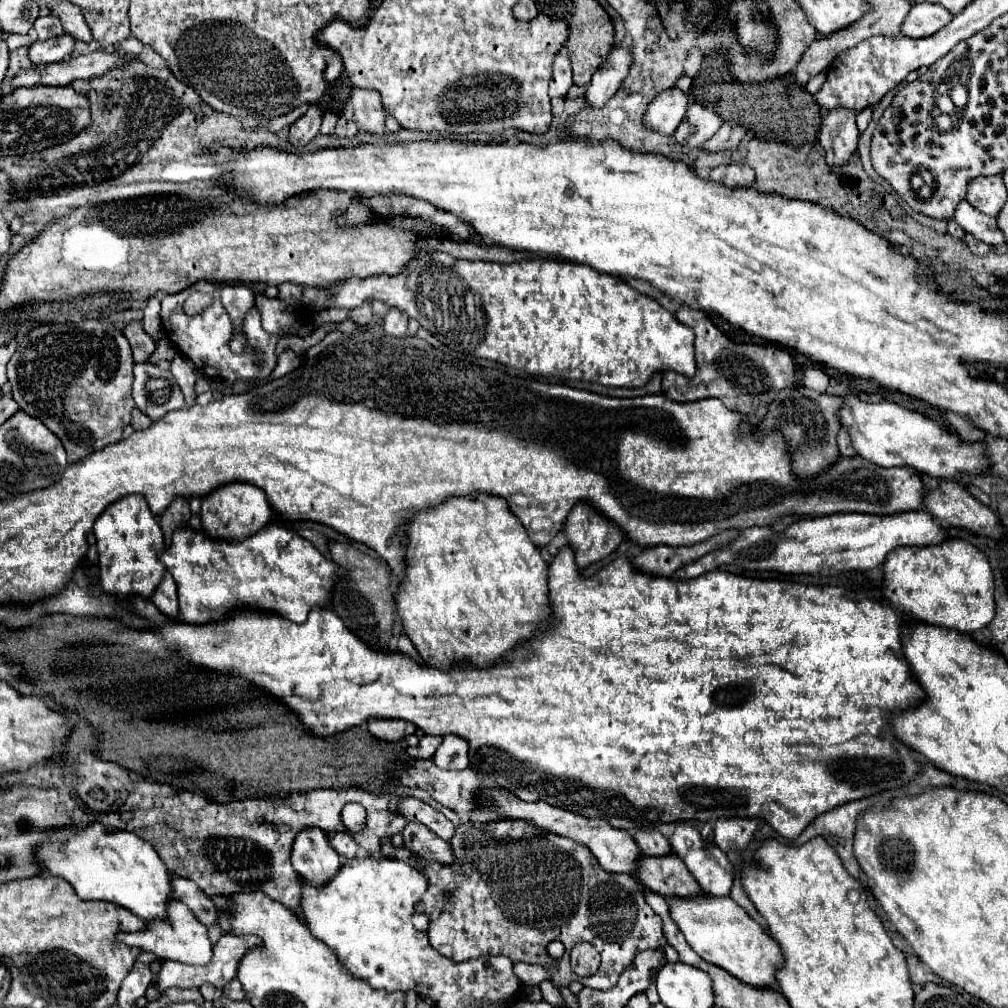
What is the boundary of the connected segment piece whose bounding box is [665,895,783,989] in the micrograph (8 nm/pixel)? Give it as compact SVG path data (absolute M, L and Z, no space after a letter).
M665 897L671 907L671 917L683 931L687 943L707 961L737 977L741 983L755 989L777 989L777 969L781 969L781 949L777 941L755 923L745 909L731 897L693 897L677 899Z

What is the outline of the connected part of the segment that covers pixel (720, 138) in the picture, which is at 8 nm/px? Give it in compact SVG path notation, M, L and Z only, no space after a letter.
M721 125L721 129L701 145L703 151L725 151L725 149L735 149L739 145L739 141L745 135L745 127L743 125Z

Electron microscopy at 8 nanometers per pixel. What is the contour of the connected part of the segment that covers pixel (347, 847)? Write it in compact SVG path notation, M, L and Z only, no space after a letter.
M341 831L341 833L333 833L333 835L329 835L329 843L331 843L331 847L339 853L339 855L343 855L343 857L357 857L357 853L359 853L359 845L357 845L357 841L351 837L351 833L349 831Z

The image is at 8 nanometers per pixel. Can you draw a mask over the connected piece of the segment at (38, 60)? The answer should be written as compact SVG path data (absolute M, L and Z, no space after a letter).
M67 33L47 39L47 41L35 41L29 45L29 59L37 67L49 65L49 63L59 63L71 55L73 45L75 45L75 41Z

